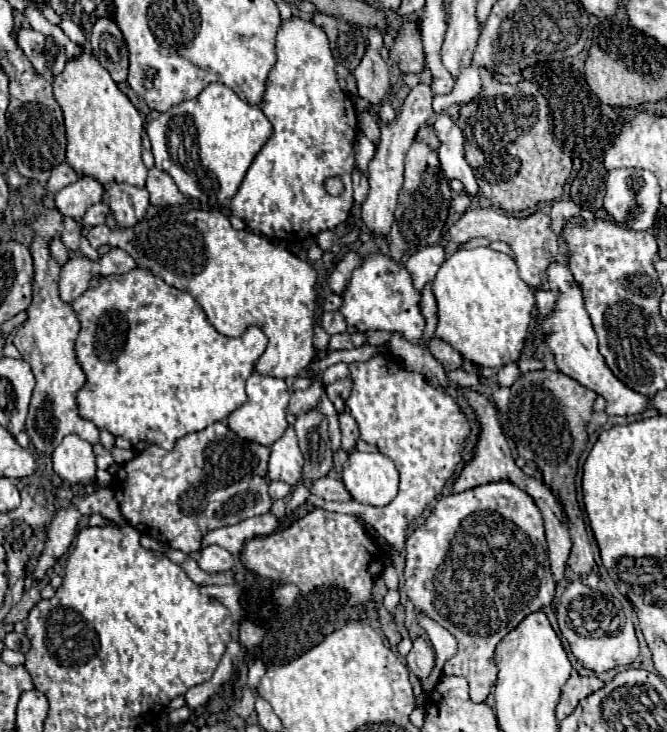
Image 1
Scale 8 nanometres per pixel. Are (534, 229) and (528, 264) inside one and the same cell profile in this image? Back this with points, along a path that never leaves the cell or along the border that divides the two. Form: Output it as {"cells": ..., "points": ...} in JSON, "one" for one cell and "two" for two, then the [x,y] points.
{"cells":"one","points":[[528,246]]}

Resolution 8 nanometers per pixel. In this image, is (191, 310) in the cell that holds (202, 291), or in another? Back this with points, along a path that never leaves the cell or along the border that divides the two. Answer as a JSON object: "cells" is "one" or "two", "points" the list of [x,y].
{"cells":"two","points":[[173,287],[190,293],[197,300],[197,303],[201,305],[203,311],[205,311],[207,319],[211,322],[211,325],[213,325],[214,327]]}

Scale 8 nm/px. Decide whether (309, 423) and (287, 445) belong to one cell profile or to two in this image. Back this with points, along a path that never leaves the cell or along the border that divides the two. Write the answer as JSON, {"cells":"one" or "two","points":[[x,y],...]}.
{"cells":"two","points":[[297,417],[297,420],[295,421],[293,427],[295,428],[297,434],[298,444],[301,453],[305,458],[305,466],[303,469],[305,481]]}

